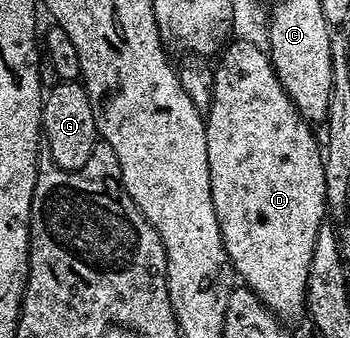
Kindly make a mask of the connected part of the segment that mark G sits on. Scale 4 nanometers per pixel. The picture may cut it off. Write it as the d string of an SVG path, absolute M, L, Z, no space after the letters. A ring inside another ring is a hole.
M57 81L54 87L48 88L41 109L41 129L44 146L49 146L48 158L57 167L65 171L83 169L87 165L87 157L95 149L99 141L97 122L89 94L77 81Z

